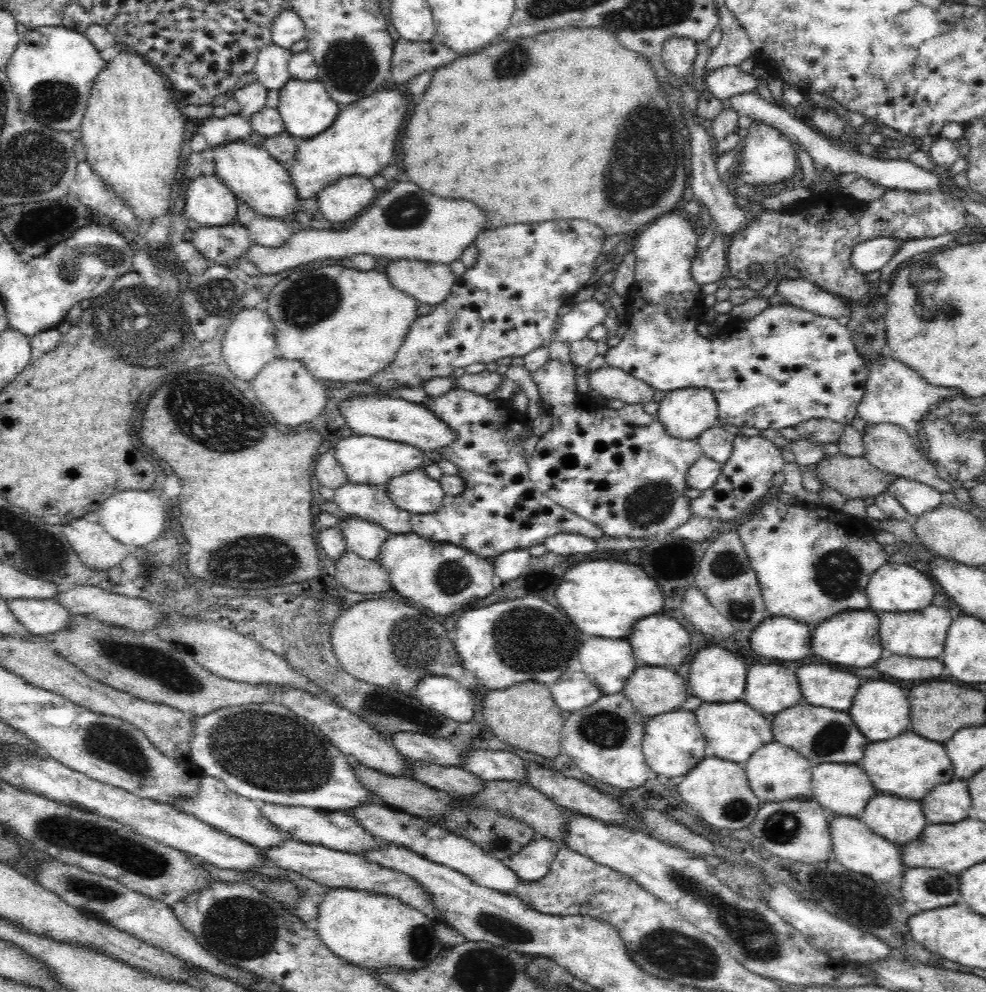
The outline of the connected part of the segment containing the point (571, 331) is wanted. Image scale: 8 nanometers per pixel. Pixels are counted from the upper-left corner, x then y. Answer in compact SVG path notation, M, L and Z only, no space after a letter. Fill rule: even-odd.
M595 299L572 304L568 312L558 318L553 340L570 344L586 338L593 326L603 324L607 312Z

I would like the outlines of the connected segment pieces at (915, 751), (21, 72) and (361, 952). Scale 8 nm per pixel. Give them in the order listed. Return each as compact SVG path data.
M906 730L888 742L869 742L857 764L869 776L875 789L914 801L920 801L934 786L950 782L954 776L954 768L944 746L930 742L912 730Z
M63 24L62 26L42 26L29 29L25 34L21 34L19 40L4 72L7 74L21 109L40 124L46 124L54 130L67 133L76 130L84 118L95 78L100 76L107 62L85 35L65 28Z
M342 886L342 888L328 888L328 892L320 897L313 929L318 933L320 940L336 956L352 965L370 968L370 971L386 967L417 970L417 968L432 963L444 947L435 933L435 922L423 912L400 902L393 896L362 892L357 888L344 888Z

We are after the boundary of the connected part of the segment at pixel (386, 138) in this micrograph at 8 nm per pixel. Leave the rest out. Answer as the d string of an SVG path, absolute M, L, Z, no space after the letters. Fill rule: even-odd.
M379 90L341 107L336 120L324 132L302 139L294 149L294 160L286 171L298 199L316 197L321 190L342 177L358 175L370 179L379 174L382 166L394 156L394 142L406 114L406 97L398 91Z

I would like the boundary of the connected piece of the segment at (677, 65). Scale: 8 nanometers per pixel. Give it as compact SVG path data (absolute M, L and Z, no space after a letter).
M671 37L664 42L661 61L670 74L682 80L690 79L697 44L693 39L683 37Z

